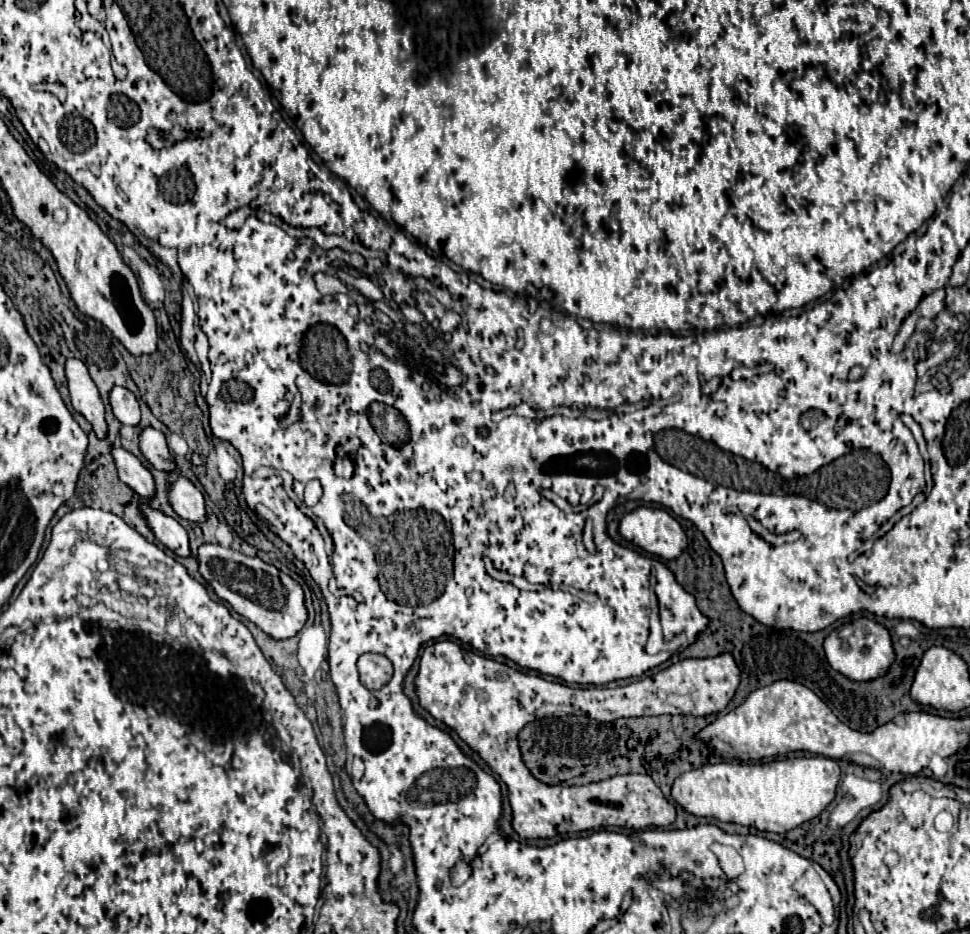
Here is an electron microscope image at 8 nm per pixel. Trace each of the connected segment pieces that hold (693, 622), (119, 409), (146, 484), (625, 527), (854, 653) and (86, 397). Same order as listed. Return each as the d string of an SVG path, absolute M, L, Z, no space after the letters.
M665 578L663 582L657 580L657 602L661 606L661 624L663 634L667 638L685 632L689 642L695 640L695 632L703 632L707 626L707 620L703 620L703 614L699 612L695 598L687 594L675 578Z
M113 386L109 392L109 404L115 414L115 418L121 424L137 426L141 422L141 412L139 412L139 402L133 392L129 392L123 386Z
M111 446L111 456L115 460L119 478L135 490L135 494L139 494L141 498L149 498L153 496L153 476L151 472L141 464L141 460L137 456L133 456L131 452L127 452L121 446Z
M641 506L625 514L619 522L619 534L663 560L675 560L687 548L687 536L681 524L661 508Z
M866 617L854 619L832 631L825 638L825 654L829 664L843 672L843 676L851 680L871 680L887 672L887 668L895 661L893 644L891 644L891 634L887 628L879 626L876 621Z
M67 358L65 376L67 376L67 386L69 386L73 408L81 412L93 424L93 430L97 432L99 438L105 438L107 426L105 426L103 402L99 398L95 382L91 380L87 372L87 366L79 358Z

